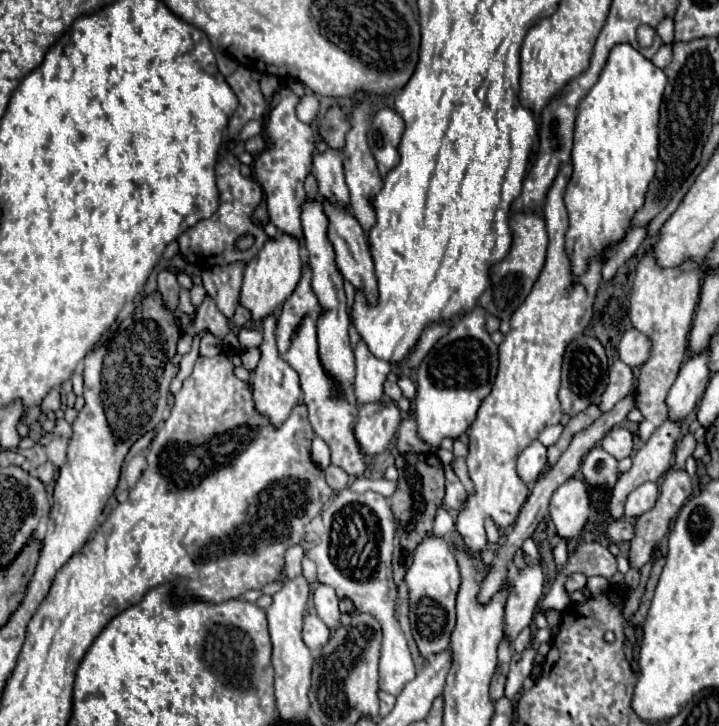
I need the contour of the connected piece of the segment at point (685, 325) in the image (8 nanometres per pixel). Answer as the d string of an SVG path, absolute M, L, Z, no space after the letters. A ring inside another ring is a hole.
M646 254L640 260L630 298L630 320L638 332L644 332L644 336L652 340L650 358L640 366L634 388L636 408L644 414L644 420L638 424L640 442L646 442L650 434L668 418L666 396L668 388L672 388L678 376L680 364L686 358L688 332L692 328L692 316L696 312L698 296L700 296L700 272L696 264L686 262L678 268L660 270L650 254Z

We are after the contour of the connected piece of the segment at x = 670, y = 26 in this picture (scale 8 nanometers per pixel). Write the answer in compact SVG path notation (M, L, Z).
M664 16L664 20L660 20L656 32L660 34L662 42L672 42L674 40L674 20L670 16Z

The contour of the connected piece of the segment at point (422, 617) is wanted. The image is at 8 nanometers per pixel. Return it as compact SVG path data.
M426 536L424 542L416 548L414 562L406 572L404 582L410 588L410 628L422 658L448 650L450 634L456 626L454 600L460 586L460 572L450 544L442 538Z

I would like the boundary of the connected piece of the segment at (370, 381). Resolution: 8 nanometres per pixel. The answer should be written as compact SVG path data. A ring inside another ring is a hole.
M358 344L354 350L356 356L356 378L354 378L354 396L358 402L378 402L382 398L384 380L392 368L386 360L376 360L364 344Z

